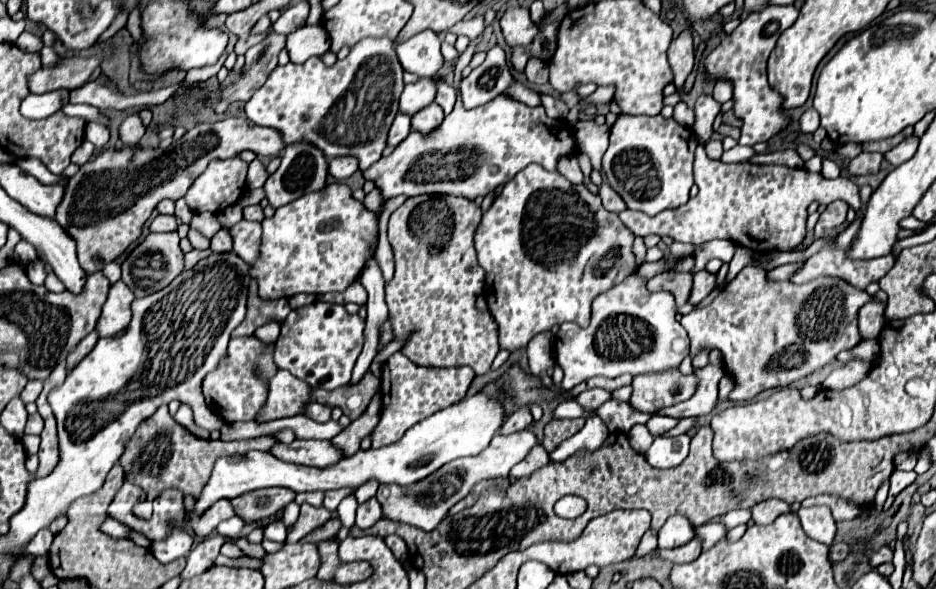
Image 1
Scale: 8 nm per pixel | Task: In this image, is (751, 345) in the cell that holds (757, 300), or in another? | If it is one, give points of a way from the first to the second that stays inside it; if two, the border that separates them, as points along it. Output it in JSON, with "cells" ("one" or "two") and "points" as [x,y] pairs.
{"cells":"one","points":[[746,326]]}

